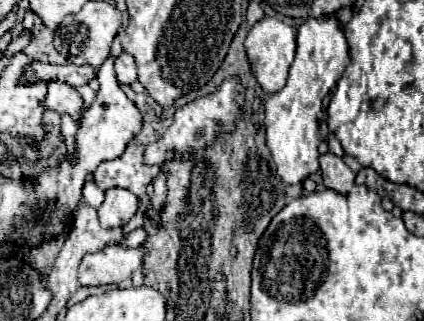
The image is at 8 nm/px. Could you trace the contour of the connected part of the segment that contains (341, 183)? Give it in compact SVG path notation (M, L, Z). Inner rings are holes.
M325 153L319 157L323 183L327 189L333 189L337 193L349 193L355 185L355 173L343 163L341 157L335 157L331 153Z

